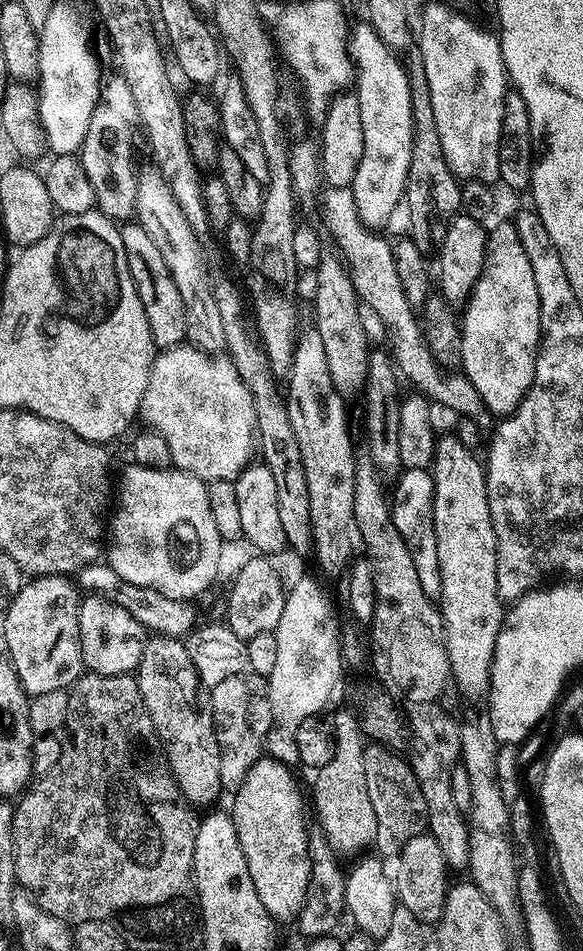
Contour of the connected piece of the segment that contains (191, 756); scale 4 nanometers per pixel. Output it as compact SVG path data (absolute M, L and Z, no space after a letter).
M154 634L147 637L134 675L151 724L164 747L168 765L183 796L194 806L211 807L210 804L222 794L219 773L221 750L213 726L212 709L209 705L200 704L200 683L187 643L174 636Z

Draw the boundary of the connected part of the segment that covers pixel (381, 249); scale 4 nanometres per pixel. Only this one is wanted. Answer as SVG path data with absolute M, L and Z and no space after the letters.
M328 188L322 202L323 200L328 228L332 231L331 239L347 265L360 304L367 311L369 308L384 323L384 332L388 335L387 347L390 349L397 373L407 383L409 380L416 387L413 389L433 405L441 404L442 407L456 412L457 417L465 416L476 420L482 430L491 429L494 414L484 406L478 390L474 390L463 371L456 370L453 371L456 372L453 376L444 376L445 369L436 361L434 354L430 354L430 346L424 343L424 329L418 319L417 309L410 302L406 302L406 294L402 294L402 282L398 282L398 270L394 270L392 244L376 233L379 231L365 224L354 202L351 188Z

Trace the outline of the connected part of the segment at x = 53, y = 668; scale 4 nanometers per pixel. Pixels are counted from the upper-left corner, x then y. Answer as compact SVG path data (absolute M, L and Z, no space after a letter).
M37 576L20 587L3 613L6 655L29 697L71 689L85 671L78 634L81 599L68 576Z

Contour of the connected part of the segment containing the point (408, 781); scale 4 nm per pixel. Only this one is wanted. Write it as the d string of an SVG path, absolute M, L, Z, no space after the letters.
M372 742L365 747L364 757L366 790L374 806L374 818L378 818L374 848L381 857L396 858L412 838L425 835L428 827L426 798L422 798L422 790L418 790L418 778L414 778L411 763L401 753L391 752L381 744Z

